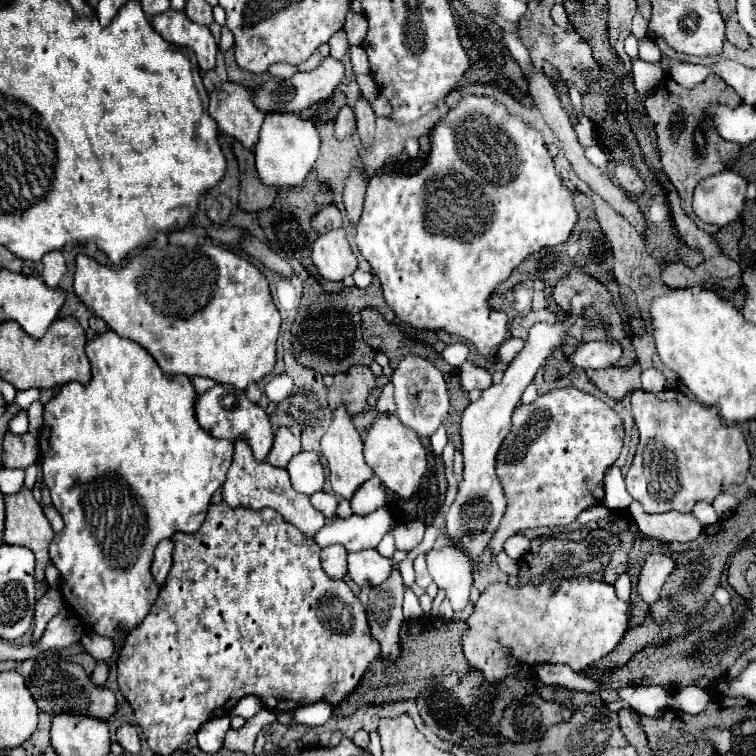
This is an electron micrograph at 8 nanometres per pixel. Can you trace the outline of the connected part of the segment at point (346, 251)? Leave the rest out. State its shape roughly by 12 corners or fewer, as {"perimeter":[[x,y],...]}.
{"perimeter":[[346,228],[322,234],[312,262],[326,280],[358,268]]}

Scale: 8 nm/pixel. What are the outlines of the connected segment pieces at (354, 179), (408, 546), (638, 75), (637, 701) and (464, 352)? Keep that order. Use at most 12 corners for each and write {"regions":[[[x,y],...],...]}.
{"regions":[[[352,170],[344,190],[344,210],[358,222],[366,192],[366,180]],[[422,522],[400,524],[392,532],[396,548],[410,552],[422,542]],[[636,60],[636,94],[646,98],[646,86],[664,78],[660,62]],[[636,686],[618,692],[638,714],[668,710],[672,692],[662,686]],[[450,344],[442,356],[450,366],[460,366],[468,358],[466,344]]]}

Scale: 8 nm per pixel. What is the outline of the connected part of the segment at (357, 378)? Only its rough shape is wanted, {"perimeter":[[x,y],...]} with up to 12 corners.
{"perimeter":[[368,366],[336,374],[328,390],[334,410],[364,410],[376,378]]}

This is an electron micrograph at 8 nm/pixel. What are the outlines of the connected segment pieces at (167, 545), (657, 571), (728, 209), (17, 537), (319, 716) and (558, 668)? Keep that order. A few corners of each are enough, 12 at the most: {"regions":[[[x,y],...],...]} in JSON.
{"regions":[[[162,540],[154,550],[152,576],[164,584],[172,564],[172,542]],[[652,552],[636,582],[640,600],[652,606],[676,562]],[[732,170],[704,178],[692,208],[726,226],[744,208],[746,180]],[[30,488],[4,496],[8,544],[36,556],[36,582],[44,582],[54,538]],[[320,700],[300,706],[294,724],[324,726],[334,706]],[[536,664],[534,672],[544,684],[596,692],[584,680],[562,664]]]}

